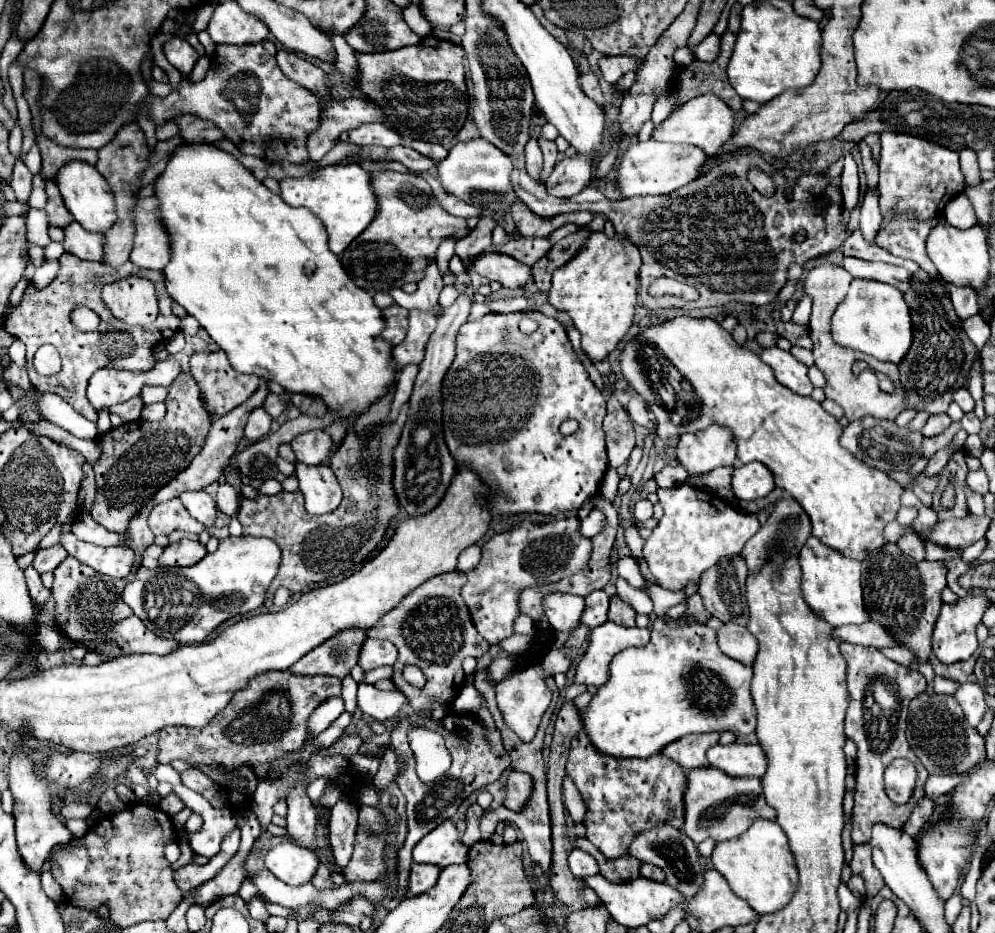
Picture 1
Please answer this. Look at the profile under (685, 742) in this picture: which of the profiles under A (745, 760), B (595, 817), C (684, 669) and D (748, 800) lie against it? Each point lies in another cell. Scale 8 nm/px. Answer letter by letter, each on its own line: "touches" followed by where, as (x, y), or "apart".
A: touches (705, 754)
B: touches (674, 761)
C: touches (687, 734)
D: touches (697, 767)

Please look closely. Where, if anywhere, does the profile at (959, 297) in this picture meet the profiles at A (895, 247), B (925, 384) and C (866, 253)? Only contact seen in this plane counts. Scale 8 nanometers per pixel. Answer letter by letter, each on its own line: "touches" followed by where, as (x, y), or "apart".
A: touches (947, 289)
B: touches (954, 309)
C: apart

